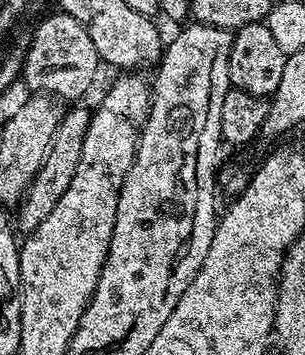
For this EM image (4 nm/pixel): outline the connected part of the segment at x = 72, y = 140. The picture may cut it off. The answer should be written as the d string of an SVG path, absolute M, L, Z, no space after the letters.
M71 106L64 111L47 156L43 159L43 164L37 170L33 182L28 186L27 192L18 205L19 224L17 220L17 228L20 233L31 232L41 222L45 222L45 217L53 210L53 206L57 206L61 194L69 190L69 182L73 182L73 170L77 170L77 162L81 158L81 142L85 138L85 130L89 126L92 113L90 107L75 107L79 106Z

